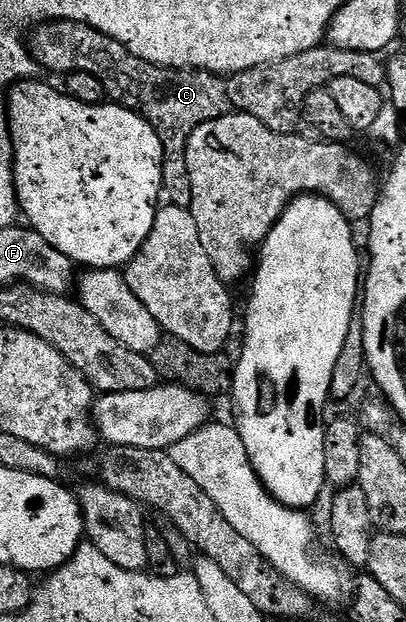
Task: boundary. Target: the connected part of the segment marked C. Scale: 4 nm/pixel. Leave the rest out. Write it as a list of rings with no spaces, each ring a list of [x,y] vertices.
[[[50,21],[37,24],[31,30],[26,44],[29,53],[32,54],[41,70],[49,69],[52,73],[60,73],[59,75],[70,73],[94,75],[94,79],[98,79],[98,83],[102,83],[109,102],[119,103],[124,108],[134,111],[139,117],[146,119],[146,123],[150,123],[154,127],[154,131],[164,148],[163,196],[166,198],[167,204],[177,205],[183,209],[189,208],[192,204],[190,175],[186,171],[186,147],[190,135],[195,129],[202,127],[202,123],[225,117],[228,113],[245,113],[246,115],[254,115],[254,119],[262,119],[262,123],[266,123],[266,127],[270,127],[270,131],[291,133],[297,128],[296,124],[298,126],[301,124],[304,100],[306,95],[310,95],[310,91],[323,89],[332,80],[343,77],[359,79],[361,83],[367,83],[369,87],[375,89],[380,89],[386,81],[386,65],[377,54],[336,49],[327,43],[315,45],[310,51],[290,55],[286,59],[275,61],[269,65],[259,65],[241,73],[227,75],[208,73],[204,69],[169,69],[167,65],[155,65],[138,55],[134,55],[126,47],[122,47],[122,43],[118,43],[118,39],[110,39],[110,35],[90,27],[86,21]]]

